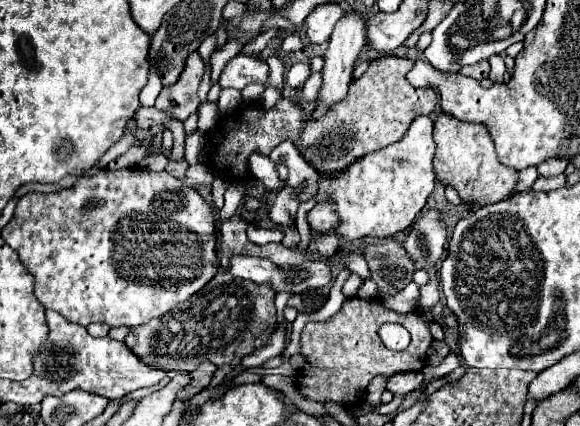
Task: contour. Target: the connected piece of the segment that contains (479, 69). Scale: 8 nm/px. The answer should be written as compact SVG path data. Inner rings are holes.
M481 60L473 66L465 66L465 68L461 68L461 74L469 76L469 78L475 78L475 80L483 80L483 78L489 76L489 62Z

